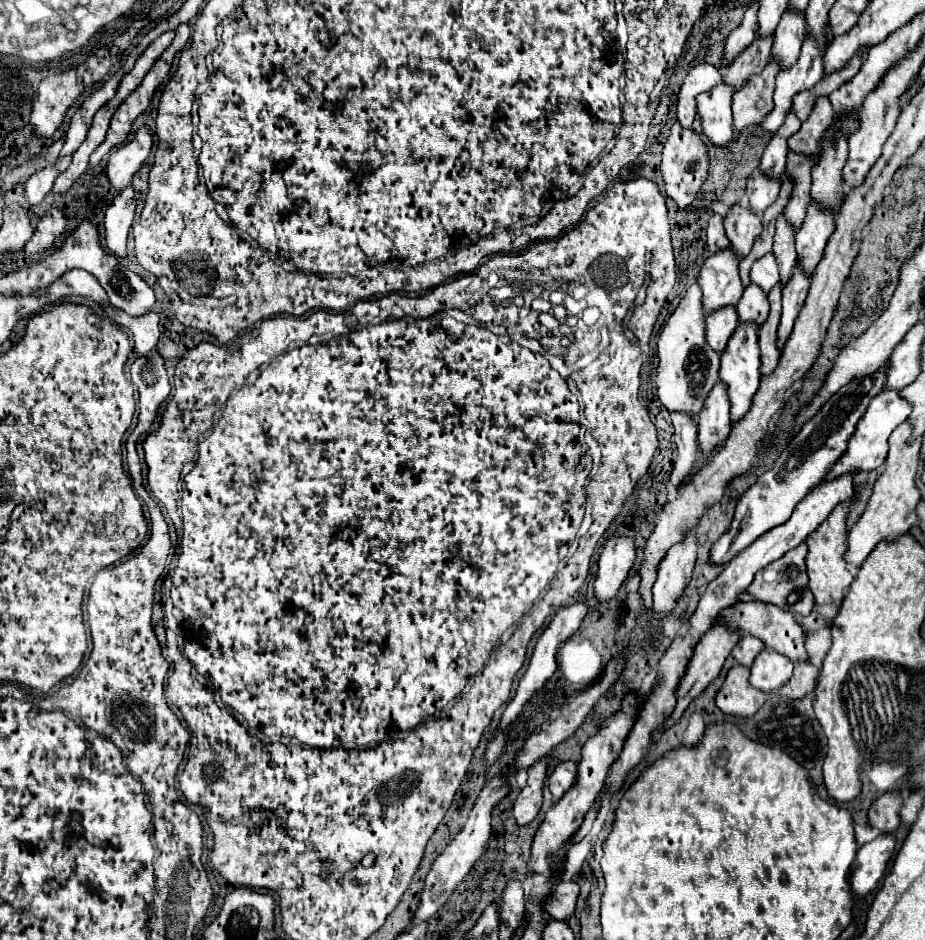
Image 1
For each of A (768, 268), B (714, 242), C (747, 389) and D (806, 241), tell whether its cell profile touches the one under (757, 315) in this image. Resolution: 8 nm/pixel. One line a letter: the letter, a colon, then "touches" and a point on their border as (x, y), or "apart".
A: touches (759, 286)
B: apart
C: touches (750, 321)
D: apart

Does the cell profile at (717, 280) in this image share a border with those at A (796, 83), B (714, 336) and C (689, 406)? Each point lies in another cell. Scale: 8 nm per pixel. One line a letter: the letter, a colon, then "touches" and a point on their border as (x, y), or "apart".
A: apart
B: touches (721, 306)
C: touches (701, 298)

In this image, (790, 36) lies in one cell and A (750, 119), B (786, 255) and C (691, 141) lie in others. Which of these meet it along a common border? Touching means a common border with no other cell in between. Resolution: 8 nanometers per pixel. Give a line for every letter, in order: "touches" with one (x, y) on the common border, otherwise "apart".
A: touches (777, 60)
B: apart
C: apart

